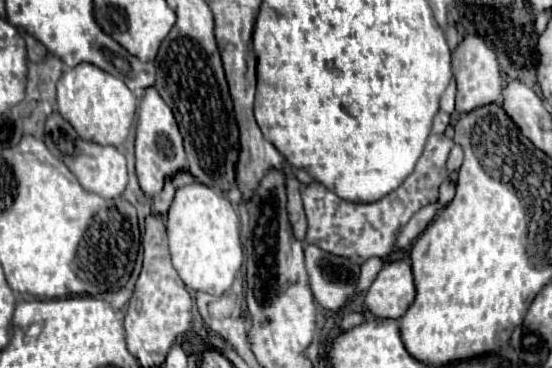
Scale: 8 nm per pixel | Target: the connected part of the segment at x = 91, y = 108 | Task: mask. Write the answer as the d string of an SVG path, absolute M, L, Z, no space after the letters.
M78 64L62 74L56 84L56 94L58 112L72 124L80 138L110 146L118 146L126 138L136 112L136 98L120 78L106 74L94 64Z

